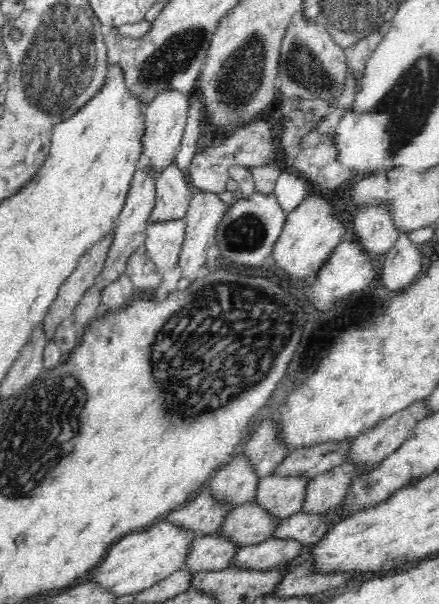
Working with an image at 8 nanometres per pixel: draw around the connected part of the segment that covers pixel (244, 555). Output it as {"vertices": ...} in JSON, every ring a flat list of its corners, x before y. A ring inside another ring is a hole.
{"vertices":[[268,538,255,545,240,547,231,565,242,569,265,571,284,565,303,553,304,544,293,539]]}

